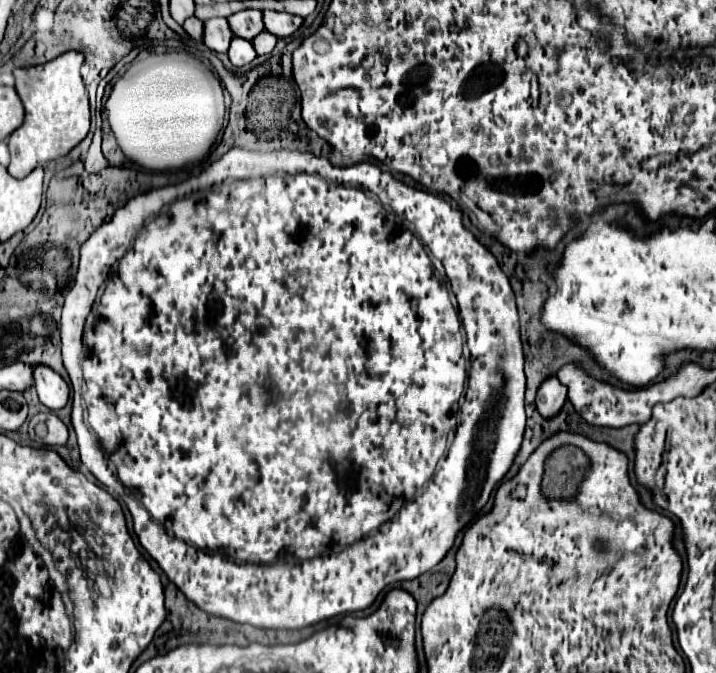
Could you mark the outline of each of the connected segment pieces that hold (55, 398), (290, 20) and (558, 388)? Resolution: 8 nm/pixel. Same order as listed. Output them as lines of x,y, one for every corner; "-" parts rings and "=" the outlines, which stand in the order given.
44,365
34,367
34,387
38,391
40,401
52,411
58,411
68,403
70,389
68,389
66,381
56,371
52,371
=
264,11
264,27
276,35
276,37
288,37
292,35
300,25
302,25
302,17
298,15
290,15
290,13
278,13
278,11
=
548,377
542,381
536,393
536,407
542,417
556,415
566,401
566,387
558,381
558,377

